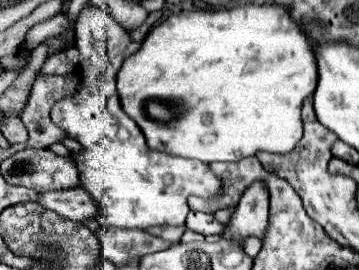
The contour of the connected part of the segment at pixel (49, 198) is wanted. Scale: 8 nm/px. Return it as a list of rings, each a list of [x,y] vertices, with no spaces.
[[[64,189],[64,191],[46,191],[40,193],[40,203],[72,221],[88,221],[98,217],[98,205],[92,197],[82,189]]]

